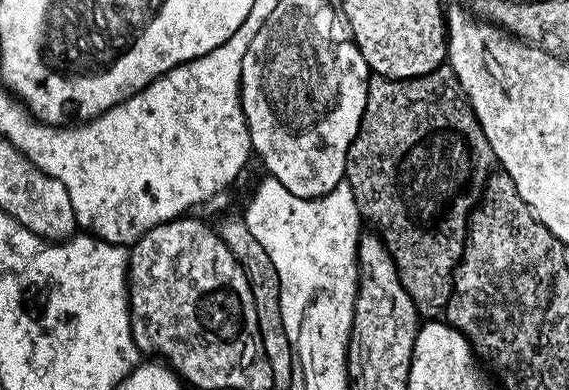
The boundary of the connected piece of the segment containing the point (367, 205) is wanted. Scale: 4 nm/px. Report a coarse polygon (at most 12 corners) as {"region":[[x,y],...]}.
{"region":[[450,64],[375,76],[345,180],[420,319],[495,153]]}

